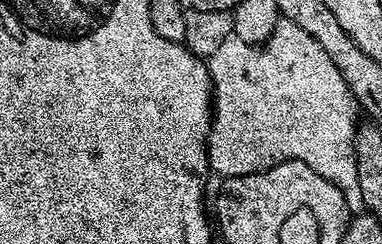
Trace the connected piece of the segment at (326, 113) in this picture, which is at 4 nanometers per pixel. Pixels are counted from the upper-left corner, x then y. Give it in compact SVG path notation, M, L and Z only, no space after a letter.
M280 18L273 34L262 46L241 42L241 38L232 34L225 38L221 46L217 47L211 56L206 57L205 63L211 75L213 93L211 133L207 139L207 162L212 173L215 171L219 178L244 176L245 174L264 172L286 160L305 162L305 166L309 166L309 170L317 170L317 174L321 174L321 178L333 182L333 186L337 186L343 191L343 197L347 200L348 209L352 213L359 214L364 211L361 187L357 176L357 158L354 154L355 133L357 121L360 119L358 116L361 116L361 109L355 103L355 95L349 90L345 78L341 78L341 70L337 70L337 66L333 66L333 58L329 58L329 54L325 54L325 50L321 50L321 45L315 39L309 38L309 34L305 34L305 30L301 30L301 26L297 26L297 22L289 22Z

